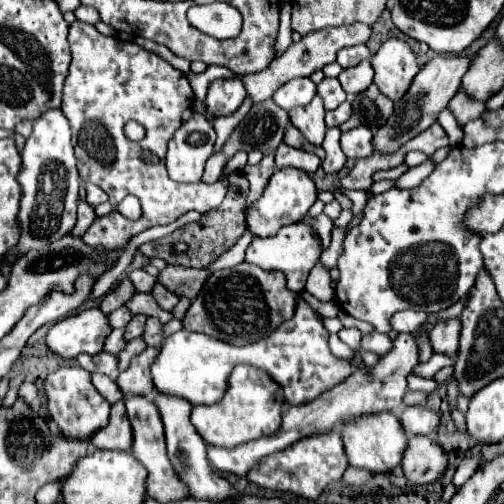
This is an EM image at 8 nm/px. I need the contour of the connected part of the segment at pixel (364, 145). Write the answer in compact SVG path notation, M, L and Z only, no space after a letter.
M358 125L346 133L342 133L342 149L346 153L346 157L350 161L356 161L356 159L362 159L362 157L370 157L370 153L374 151L372 149L372 131L364 125Z

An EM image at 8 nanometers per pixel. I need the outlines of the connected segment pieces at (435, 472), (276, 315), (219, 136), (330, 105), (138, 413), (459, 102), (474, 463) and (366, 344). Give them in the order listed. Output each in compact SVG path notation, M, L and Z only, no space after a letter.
M412 437L404 451L402 471L416 485L434 483L446 473L446 455L430 437Z
M240 263L210 275L206 287L202 287L186 311L182 325L186 331L206 333L232 345L246 345L272 333L280 323L290 319L296 297L298 295L286 287L286 277L282 277L280 271L262 271L252 263Z
M246 97L242 103L242 107L238 107L238 113L234 115L228 115L228 117L218 117L214 121L214 129L216 129L216 147L214 147L214 153L218 149L222 149L222 143L226 141L226 137L230 137L230 131L234 131L234 127L238 127L236 123L242 121L248 113L248 109L251 109L252 101L249 97Z
M325 77L317 85L317 93L322 98L326 110L334 110L340 103L344 103L348 99L346 91L342 89L337 78Z
M128 395L124 397L124 405L128 411L128 417L132 421L134 427L134 457L148 469L148 479L146 479L146 489L148 495L156 501L180 501L190 497L188 487L178 479L178 475L174 475L174 467L170 467L170 461L166 459L166 441L164 441L164 427L158 415L158 407L154 405L152 397L144 397L144 395Z
M462 87L458 89L458 95L454 95L454 99L450 101L450 111L456 115L456 119L458 119L460 125L466 125L468 121L472 121L478 115L482 115L484 109L486 109L484 101L472 99Z
M470 457L470 459L464 459L460 465L458 465L458 469L456 469L456 473L454 473L454 477L452 477L452 485L456 487L456 489L460 489L474 473L476 473L476 467L480 467L480 457Z
M368 333L362 337L362 349L366 349L366 351L386 355L386 351L390 351L390 347L392 347L392 339L388 335Z

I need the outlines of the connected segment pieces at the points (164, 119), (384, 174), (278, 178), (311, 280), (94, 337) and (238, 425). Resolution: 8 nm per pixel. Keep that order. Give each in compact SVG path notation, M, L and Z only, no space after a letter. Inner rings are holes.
M74 21L70 25L70 49L72 49L72 65L70 65L70 73L66 77L64 83L64 99L62 99L62 113L66 115L66 119L70 121L72 127L72 147L74 147L74 155L78 159L78 171L80 177L84 181L90 181L94 185L98 185L100 189L104 189L110 197L110 203L114 207L114 211L110 211L104 217L98 217L94 221L94 225L84 233L82 241L90 247L102 247L102 255L110 257L116 249L122 249L134 235L138 235L140 231L152 227L152 225L168 225L172 221L176 221L180 215L196 209L200 213L206 213L214 207L218 207L228 191L228 175L234 173L236 169L244 169L248 163L248 153L238 153L236 157L232 157L226 163L226 177L222 181L216 181L212 185L208 183L176 183L168 177L164 161L160 163L146 163L142 159L144 151L150 151L152 155L160 157L166 151L166 143L168 139L174 135L174 131L180 127L182 123L182 113L192 107L194 103L194 93L192 87L188 83L188 77L174 69L170 63L166 63L162 57L158 57L152 51L142 49L140 45L136 45L134 41L122 41L116 37L106 37L102 35L94 25L82 23L82 21ZM128 121L138 121L140 125L144 125L146 129L146 137L138 143L126 139L124 135L124 125ZM126 195L134 195L140 199L142 205L142 215L140 219L132 221L126 219L116 207L120 205L120 201Z
M406 163L394 167L394 169L388 169L388 171L376 171L374 173L374 181L380 181L380 179L398 179L400 175L404 175L410 167Z
M292 167L278 169L270 177L264 195L248 211L248 227L254 235L274 235L280 227L298 223L314 205L314 201L316 201L316 187L306 171L292 169Z
M322 263L314 265L314 269L310 271L306 289L316 295L320 301L332 301L332 287L330 287L330 271L326 271L326 267L322 267Z
M86 309L58 321L48 331L46 345L62 359L76 359L80 353L96 355L102 351L102 341L110 331L108 319L100 309Z
M238 365L230 375L230 387L222 401L214 405L196 405L192 409L192 425L208 445L230 449L264 435L274 435L282 423L282 407L282 389L274 383L274 379L270 379L270 375L266 375L266 371L250 365Z

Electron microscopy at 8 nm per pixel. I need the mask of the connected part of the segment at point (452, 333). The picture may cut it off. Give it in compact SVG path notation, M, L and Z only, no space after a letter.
M438 319L430 331L430 341L436 353L456 355L460 341L460 319Z

